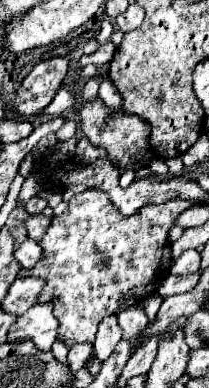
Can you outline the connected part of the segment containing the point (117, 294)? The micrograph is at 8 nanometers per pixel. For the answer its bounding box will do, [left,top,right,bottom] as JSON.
[17,189,187,347]

